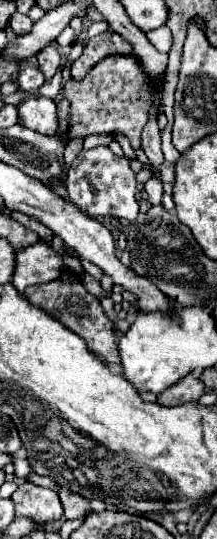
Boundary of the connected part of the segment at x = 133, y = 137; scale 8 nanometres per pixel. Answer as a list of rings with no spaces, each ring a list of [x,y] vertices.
[[[113,54],[97,62],[85,78],[69,80],[63,84],[61,94],[71,102],[69,114],[69,140],[87,138],[89,134],[123,134],[131,140],[135,150],[141,148],[141,130],[149,120],[149,110],[163,112],[163,86],[165,74],[147,76],[139,58],[133,54]]]

